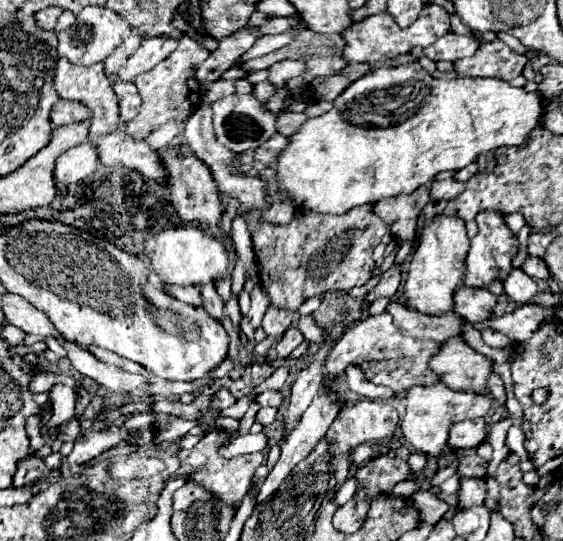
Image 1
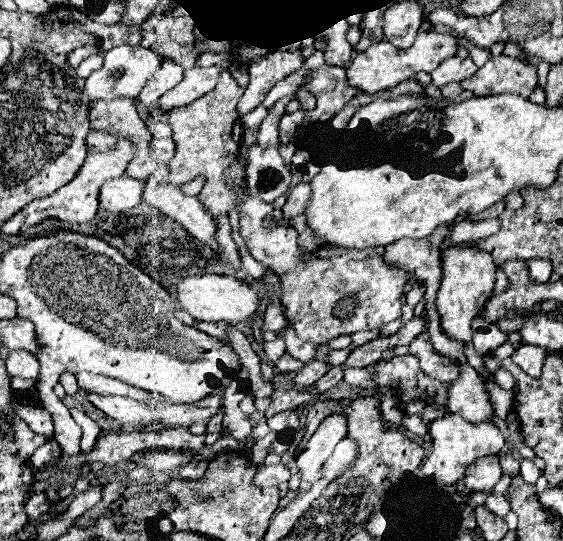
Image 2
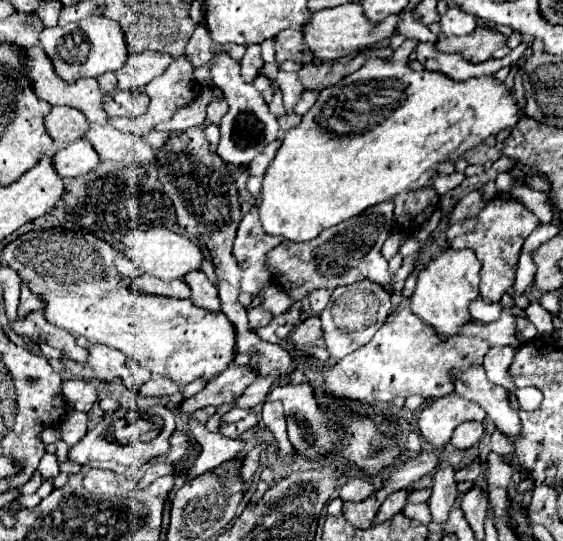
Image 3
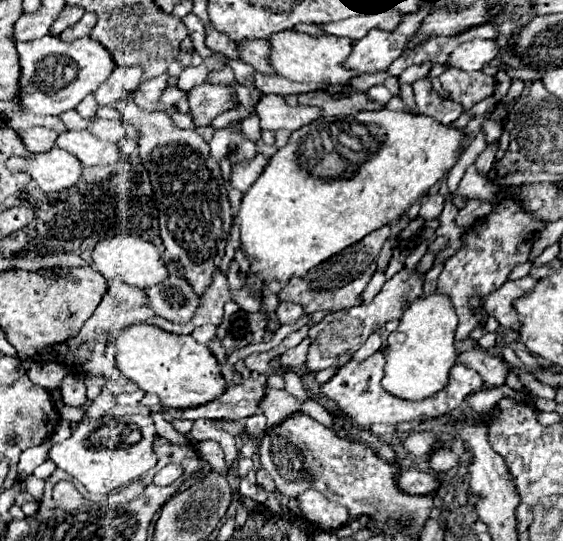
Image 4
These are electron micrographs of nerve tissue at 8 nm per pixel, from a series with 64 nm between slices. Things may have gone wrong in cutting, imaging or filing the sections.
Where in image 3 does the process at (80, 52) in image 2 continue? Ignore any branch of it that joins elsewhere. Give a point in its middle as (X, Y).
(23, 28)

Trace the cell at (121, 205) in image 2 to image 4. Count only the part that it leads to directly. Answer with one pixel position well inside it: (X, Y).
(57, 171)

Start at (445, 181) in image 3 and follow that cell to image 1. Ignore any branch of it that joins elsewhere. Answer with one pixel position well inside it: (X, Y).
(449, 189)

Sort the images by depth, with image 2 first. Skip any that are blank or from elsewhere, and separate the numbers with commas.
2, 1, 3, 4

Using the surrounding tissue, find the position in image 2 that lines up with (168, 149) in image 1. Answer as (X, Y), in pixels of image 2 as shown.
(204, 195)

